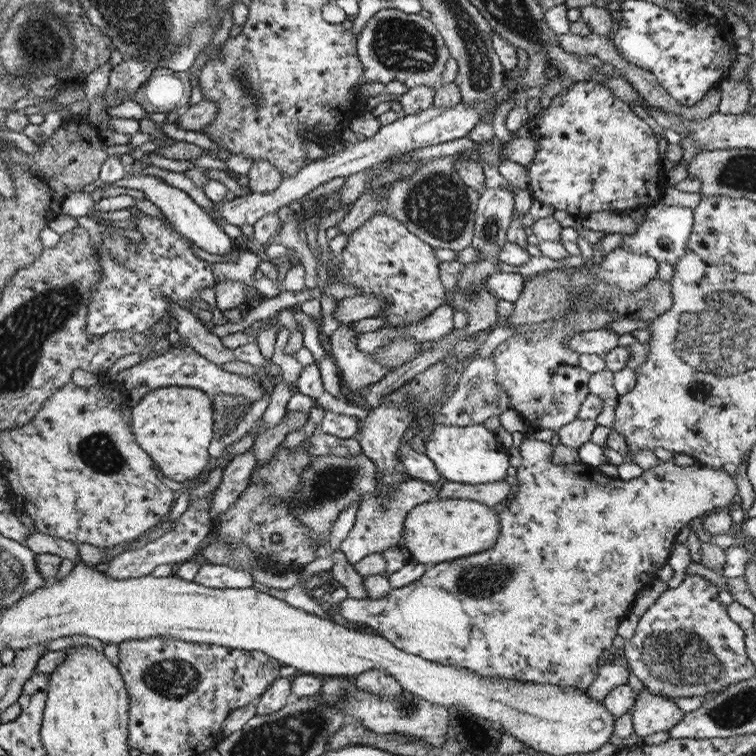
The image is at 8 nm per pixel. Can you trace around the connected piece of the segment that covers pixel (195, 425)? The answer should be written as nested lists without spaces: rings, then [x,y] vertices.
[[[166,386],[148,390],[138,403],[132,404],[131,417],[131,432],[135,442],[146,452],[163,477],[176,482],[193,480],[202,473],[211,460],[208,447],[215,434],[214,403],[212,403],[212,396],[202,390],[184,386]]]

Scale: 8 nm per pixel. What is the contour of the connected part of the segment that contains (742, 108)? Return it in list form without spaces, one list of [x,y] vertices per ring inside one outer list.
[[[727,76],[720,82],[721,102],[716,111],[724,115],[739,115],[748,110],[748,102],[752,92],[750,82],[740,82]]]

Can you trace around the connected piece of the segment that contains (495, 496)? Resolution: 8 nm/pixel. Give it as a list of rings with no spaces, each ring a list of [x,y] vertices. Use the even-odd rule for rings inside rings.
[[[506,480],[484,484],[462,484],[448,481],[443,484],[439,492],[439,499],[462,499],[474,500],[488,507],[501,504],[505,499],[509,499],[512,487]]]

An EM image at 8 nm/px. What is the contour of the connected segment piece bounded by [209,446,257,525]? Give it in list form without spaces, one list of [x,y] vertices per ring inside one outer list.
[[[252,446],[244,454],[236,455],[225,467],[222,481],[211,496],[209,514],[212,516],[212,525],[216,523],[216,518],[224,515],[245,492],[256,466]]]

